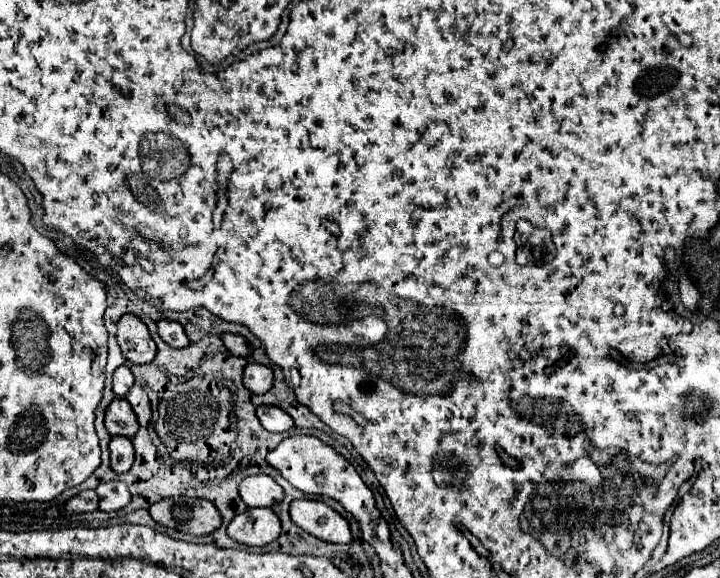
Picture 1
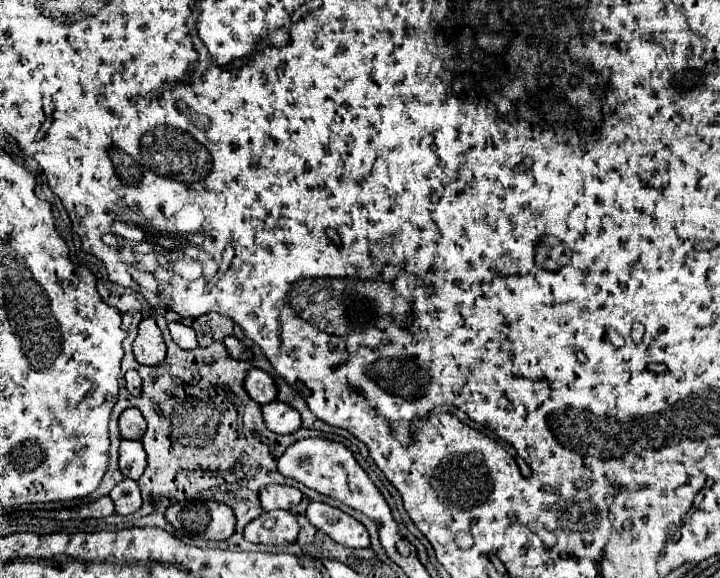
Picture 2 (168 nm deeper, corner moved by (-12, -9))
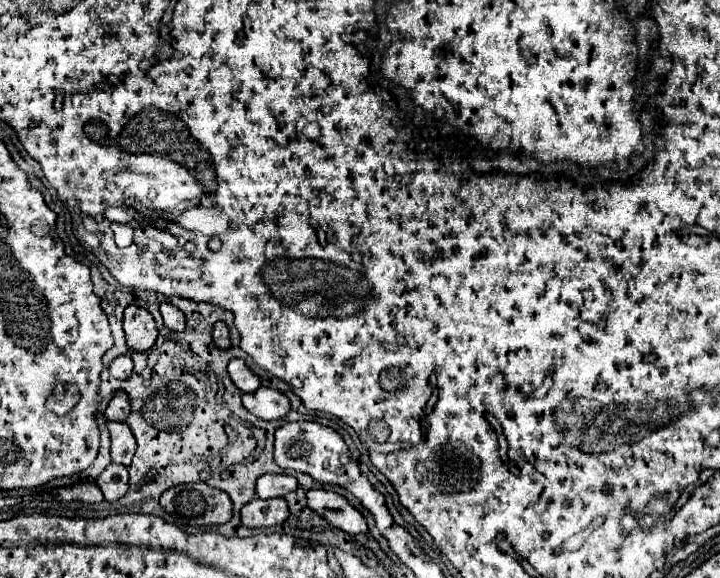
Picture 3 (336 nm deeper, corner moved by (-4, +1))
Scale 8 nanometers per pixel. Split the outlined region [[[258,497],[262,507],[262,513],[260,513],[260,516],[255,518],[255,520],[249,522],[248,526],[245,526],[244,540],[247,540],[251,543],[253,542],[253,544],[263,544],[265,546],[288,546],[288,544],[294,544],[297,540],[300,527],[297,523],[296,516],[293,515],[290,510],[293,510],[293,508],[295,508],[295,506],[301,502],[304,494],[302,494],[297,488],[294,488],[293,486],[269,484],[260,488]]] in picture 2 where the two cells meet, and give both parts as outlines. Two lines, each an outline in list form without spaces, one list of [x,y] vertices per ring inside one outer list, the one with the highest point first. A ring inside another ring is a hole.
[[[269,484],[260,488],[259,501],[262,511],[272,510],[290,511],[301,502],[304,497],[297,488],[288,485]]]
[[[286,510],[262,511],[244,529],[244,540],[265,546],[294,544],[299,534],[296,516]]]

